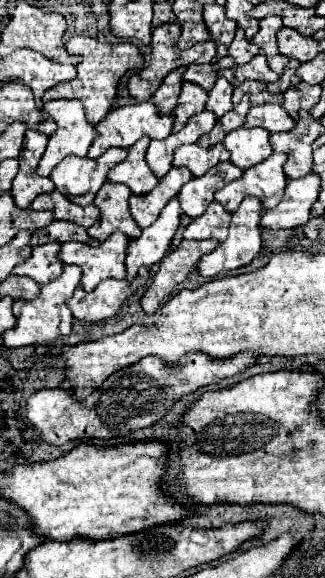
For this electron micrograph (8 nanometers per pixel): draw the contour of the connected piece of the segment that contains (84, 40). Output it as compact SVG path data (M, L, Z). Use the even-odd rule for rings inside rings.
M72 36L66 42L66 50L80 54L84 60L76 66L78 68L78 76L72 82L62 82L50 90L44 92L42 102L48 100L56 100L56 98L78 98L84 102L86 108L86 118L90 124L98 124L112 108L112 100L116 96L116 88L118 88L118 80L132 68L136 68L138 64L144 62L140 50L130 44L130 42L120 42L120 44L108 44L108 42L98 42L96 38L90 36Z

